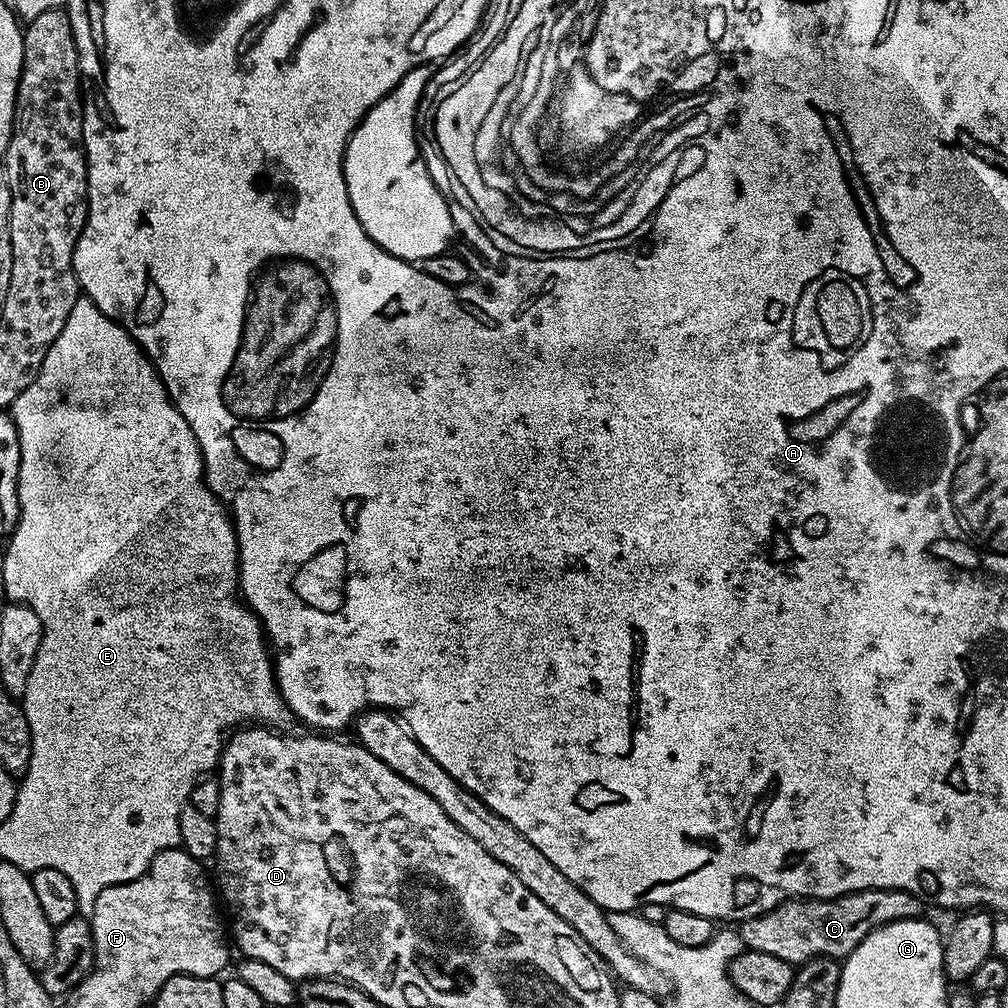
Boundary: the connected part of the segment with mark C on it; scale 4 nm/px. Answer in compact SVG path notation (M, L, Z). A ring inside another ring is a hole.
M867 888L861 892L847 892L845 896L835 896L829 900L789 898L766 914L743 921L739 925L738 931L747 949L762 954L774 954L774 958L782 958L782 962L799 966L805 964L807 960L813 960L819 956L833 958L849 956L858 946L858 942L862 942L862 938L866 938L866 934L870 934L874 929L886 926L890 922L921 919L925 915L924 908L926 908L925 901L919 900L906 890Z

